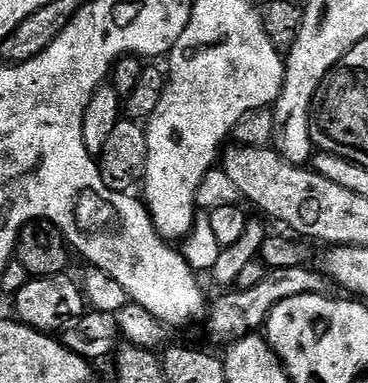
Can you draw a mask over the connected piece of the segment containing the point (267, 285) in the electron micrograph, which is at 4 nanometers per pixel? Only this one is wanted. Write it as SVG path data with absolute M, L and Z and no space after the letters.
M309 265L267 269L264 280L260 280L256 288L247 290L234 288L229 292L222 292L215 302L213 299L209 303L208 317L205 319L206 330L210 333L211 340L229 344L238 338L243 338L245 334L261 331L265 327L266 318L272 312L272 308L276 308L276 304L284 300L308 298L312 294L333 295L336 290L334 283L317 269L314 269L315 271L310 269Z

